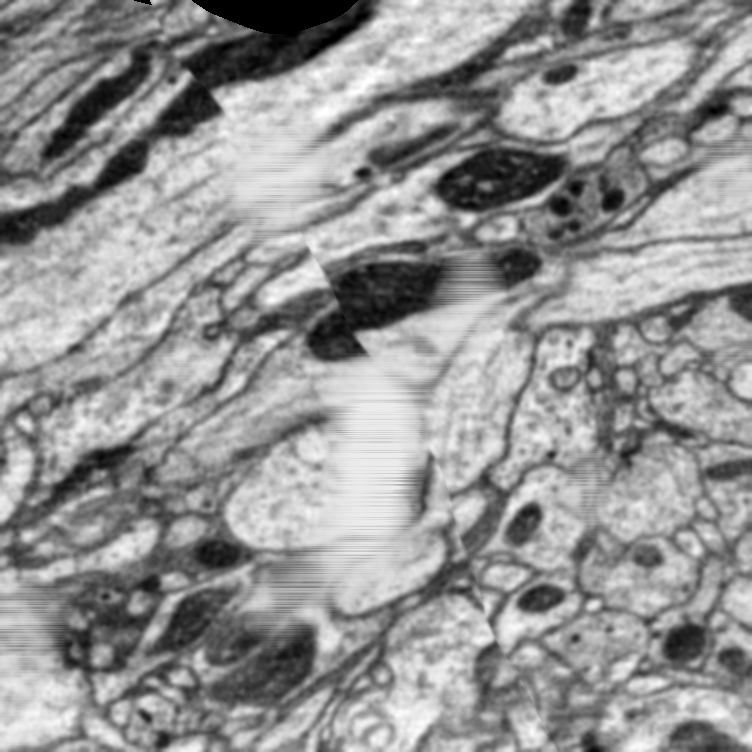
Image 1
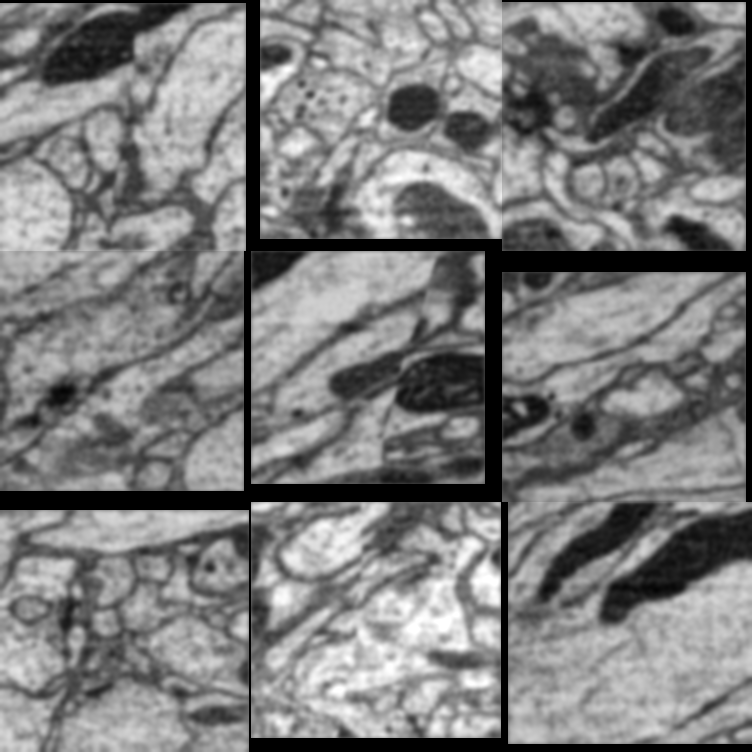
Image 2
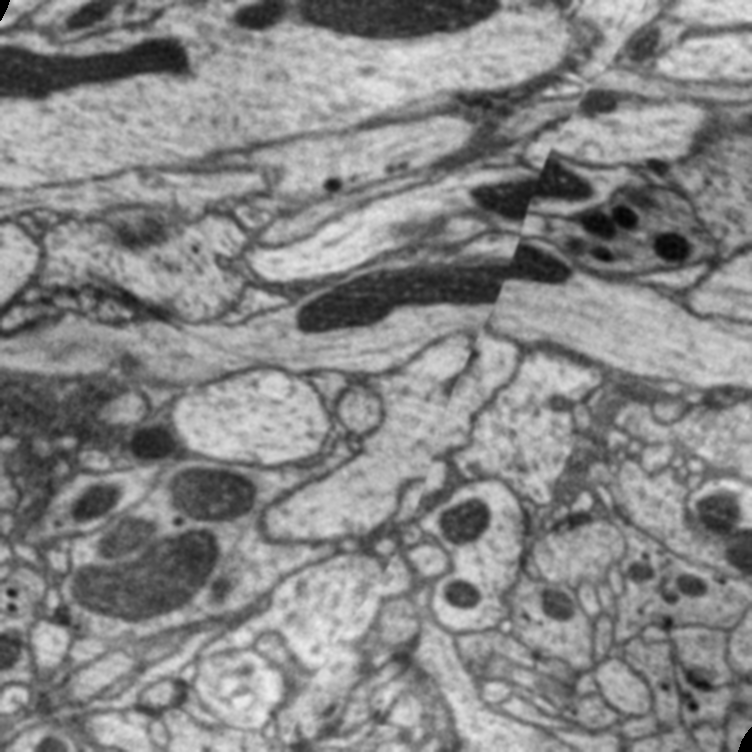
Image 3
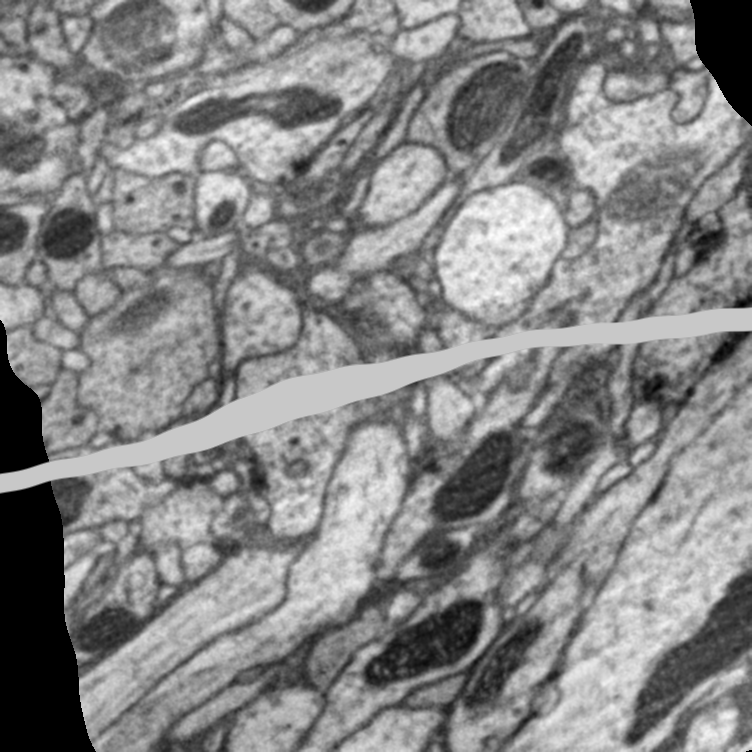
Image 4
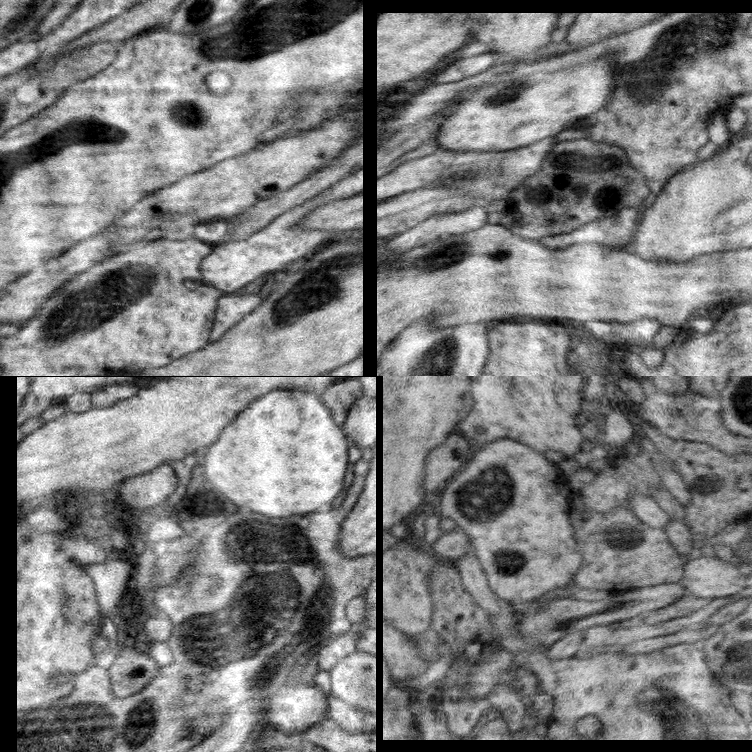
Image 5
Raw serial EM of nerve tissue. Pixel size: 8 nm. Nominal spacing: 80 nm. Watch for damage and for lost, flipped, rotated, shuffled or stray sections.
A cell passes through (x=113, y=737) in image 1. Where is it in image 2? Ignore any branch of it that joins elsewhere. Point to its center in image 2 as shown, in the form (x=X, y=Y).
(x=700, y=246)

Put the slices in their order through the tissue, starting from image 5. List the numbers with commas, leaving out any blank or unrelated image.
5, 3, 1, 2, 4

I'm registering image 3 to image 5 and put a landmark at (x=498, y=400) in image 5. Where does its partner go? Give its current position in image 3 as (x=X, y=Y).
(x=496, y=448)

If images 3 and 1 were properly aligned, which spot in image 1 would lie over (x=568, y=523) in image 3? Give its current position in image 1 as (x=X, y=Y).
(x=626, y=469)

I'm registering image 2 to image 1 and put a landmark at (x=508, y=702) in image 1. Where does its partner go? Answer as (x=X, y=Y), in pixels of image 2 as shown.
(x=481, y=634)

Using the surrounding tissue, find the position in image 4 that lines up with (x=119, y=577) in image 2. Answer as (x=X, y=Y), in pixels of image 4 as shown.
(x=223, y=532)

